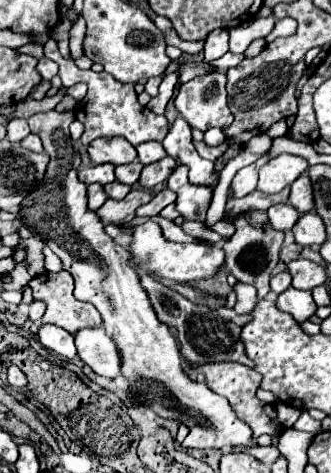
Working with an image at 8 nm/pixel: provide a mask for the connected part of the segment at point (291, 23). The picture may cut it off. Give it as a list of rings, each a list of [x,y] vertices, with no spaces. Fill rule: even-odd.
[[[291,17],[277,19],[277,23],[275,23],[273,31],[265,37],[265,41],[267,41],[267,43],[271,43],[271,41],[273,41],[273,39],[277,39],[277,37],[293,35],[293,33],[295,33],[295,29],[297,29],[297,21],[295,21],[295,19],[291,19]]]

